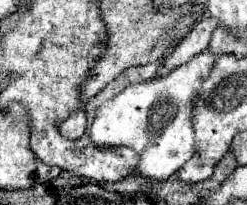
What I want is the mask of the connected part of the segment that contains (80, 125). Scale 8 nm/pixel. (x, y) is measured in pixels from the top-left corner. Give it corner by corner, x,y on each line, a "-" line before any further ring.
82,109
76,111
72,117
68,117
64,123
60,123
60,133
68,139
78,139
84,135
84,131
86,131
86,117

